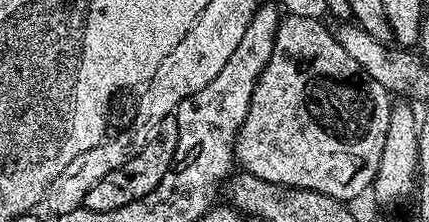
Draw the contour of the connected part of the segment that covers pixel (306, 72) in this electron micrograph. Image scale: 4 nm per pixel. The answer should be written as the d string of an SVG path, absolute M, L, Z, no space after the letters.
M287 17L279 22L275 32L275 46L271 52L267 66L255 81L255 90L251 96L251 106L243 126L239 128L239 136L235 139L235 155L242 172L257 175L257 179L265 179L274 185L281 185L288 189L312 189L321 195L329 195L333 199L344 203L354 202L354 197L359 197L363 192L370 190L375 183L377 167L381 163L381 151L385 147L385 135L389 131L389 115L393 104L392 94L388 93L377 79L364 73L359 65L349 55L345 55L345 47L335 39L334 32L326 29L315 17Z

